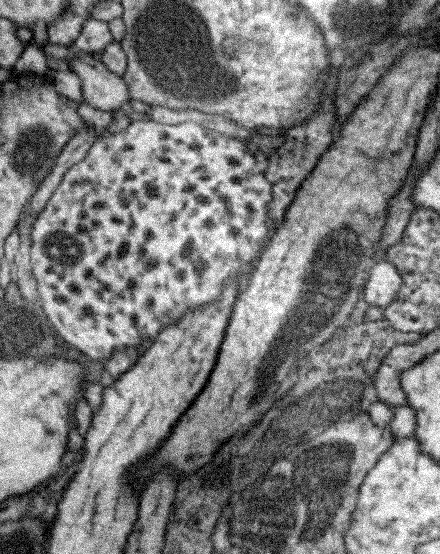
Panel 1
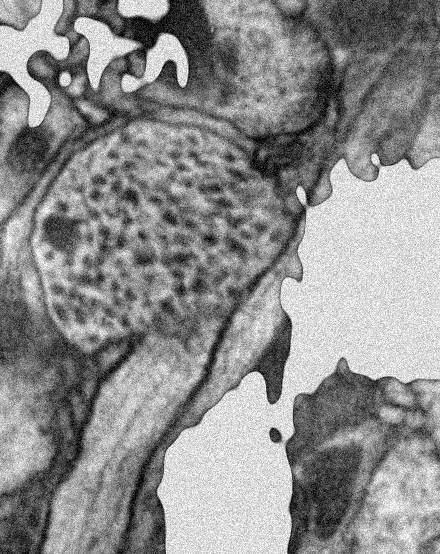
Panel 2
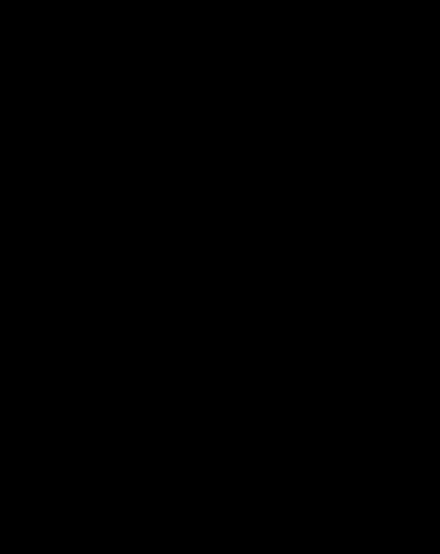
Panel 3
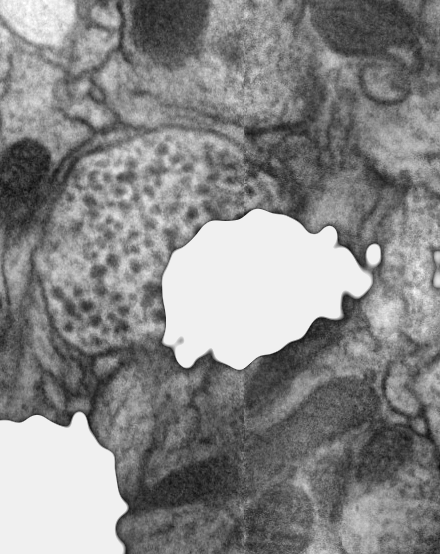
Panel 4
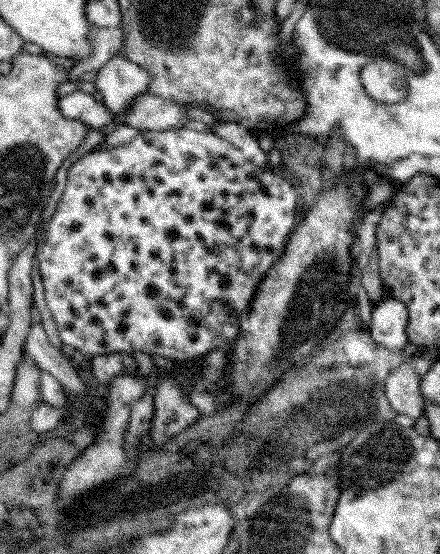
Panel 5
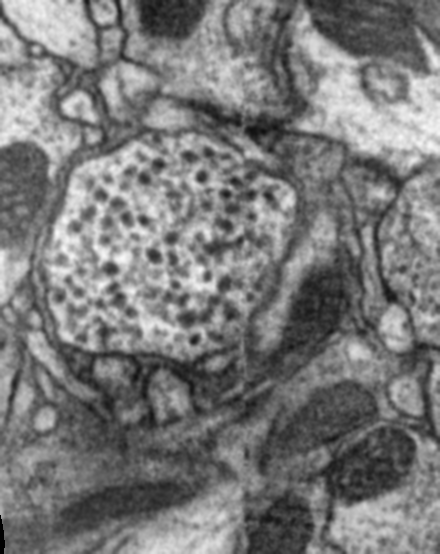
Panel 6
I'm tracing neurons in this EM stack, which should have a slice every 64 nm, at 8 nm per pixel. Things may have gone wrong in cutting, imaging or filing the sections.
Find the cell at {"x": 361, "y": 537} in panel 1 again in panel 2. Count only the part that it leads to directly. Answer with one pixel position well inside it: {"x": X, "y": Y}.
{"x": 411, "y": 500}

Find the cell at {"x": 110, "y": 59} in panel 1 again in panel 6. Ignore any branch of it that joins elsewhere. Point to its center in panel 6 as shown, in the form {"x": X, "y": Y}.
{"x": 128, "y": 87}

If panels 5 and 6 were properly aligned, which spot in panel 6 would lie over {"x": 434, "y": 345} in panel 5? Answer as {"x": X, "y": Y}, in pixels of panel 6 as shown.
{"x": 434, "y": 345}

